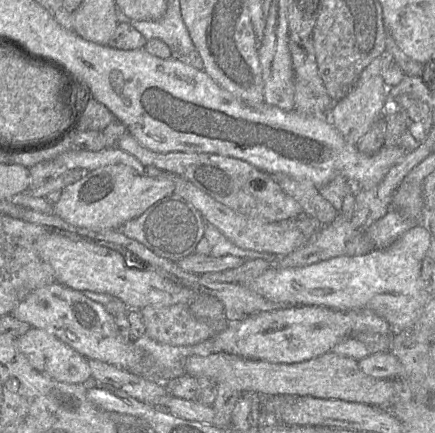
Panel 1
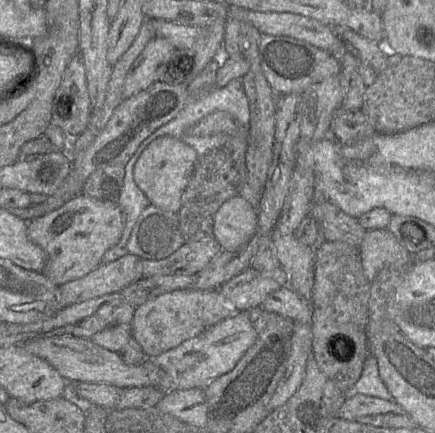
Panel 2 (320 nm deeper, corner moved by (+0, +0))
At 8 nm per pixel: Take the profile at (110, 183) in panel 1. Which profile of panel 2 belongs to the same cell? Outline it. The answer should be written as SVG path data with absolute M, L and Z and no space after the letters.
M83 193L65 203L59 209L28 222L29 239L46 253L46 264L41 273L54 285L62 285L82 278L97 268L107 250L115 246L123 232L124 216L118 203L95 199Z

